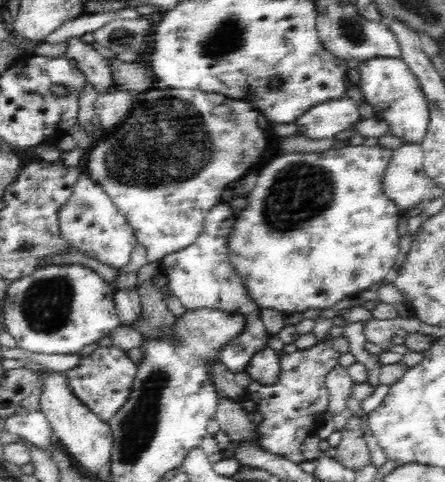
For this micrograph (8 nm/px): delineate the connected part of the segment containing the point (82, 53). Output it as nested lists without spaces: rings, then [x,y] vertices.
[[[71,38],[65,43],[65,56],[76,61],[76,66],[86,75],[86,81],[94,86],[98,95],[105,94],[115,86],[110,59],[100,55],[90,43],[82,41],[81,38]]]

